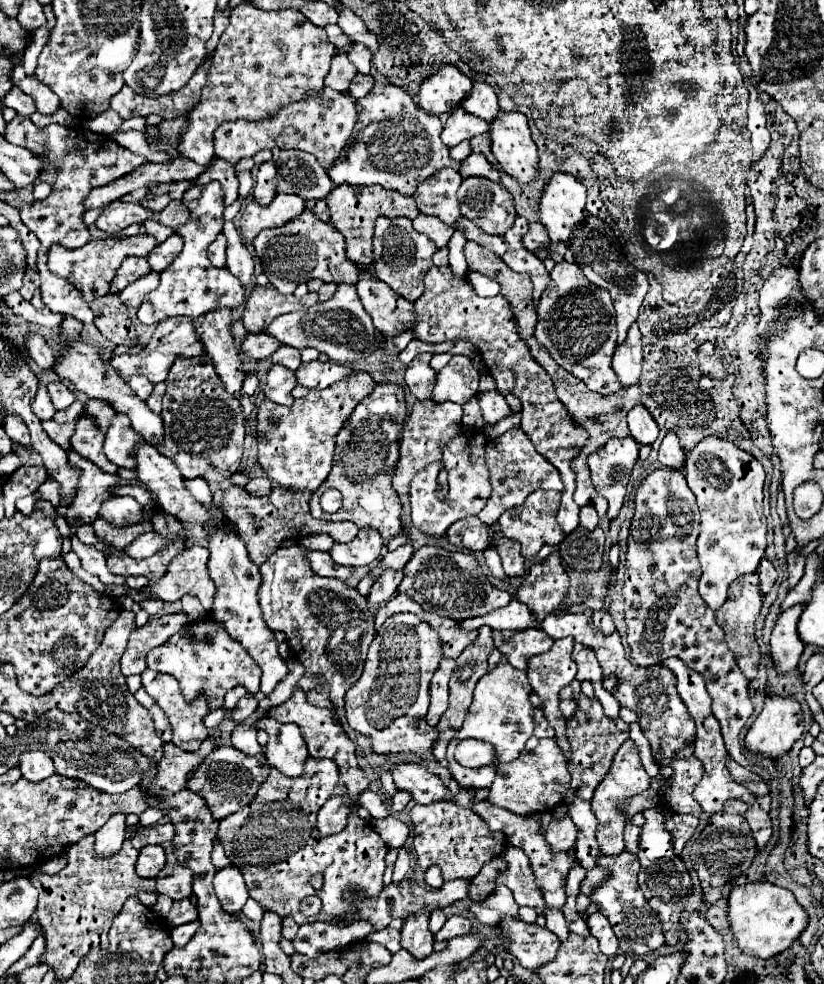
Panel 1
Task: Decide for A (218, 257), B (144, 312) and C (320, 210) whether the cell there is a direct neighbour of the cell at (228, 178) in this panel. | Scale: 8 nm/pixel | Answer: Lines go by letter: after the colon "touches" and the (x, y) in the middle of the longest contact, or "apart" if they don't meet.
A: apart
B: touches (221, 187)
C: apart

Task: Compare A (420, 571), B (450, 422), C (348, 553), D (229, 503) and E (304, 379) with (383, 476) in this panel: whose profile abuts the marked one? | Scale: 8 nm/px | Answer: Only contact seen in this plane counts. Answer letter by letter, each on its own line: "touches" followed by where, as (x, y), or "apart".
A: apart
B: touches (399, 456)
C: touches (376, 530)
D: touches (326, 519)
E: apart

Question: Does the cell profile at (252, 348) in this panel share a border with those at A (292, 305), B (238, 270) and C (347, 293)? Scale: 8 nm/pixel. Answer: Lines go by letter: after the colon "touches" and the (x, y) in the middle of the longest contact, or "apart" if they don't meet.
A: touches (254, 333)
B: apart
C: touches (272, 337)

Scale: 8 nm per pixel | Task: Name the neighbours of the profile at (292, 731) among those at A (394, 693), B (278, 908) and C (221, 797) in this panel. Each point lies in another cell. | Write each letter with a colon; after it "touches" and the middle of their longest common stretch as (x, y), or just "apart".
A: apart
B: touches (288, 775)
C: touches (267, 759)

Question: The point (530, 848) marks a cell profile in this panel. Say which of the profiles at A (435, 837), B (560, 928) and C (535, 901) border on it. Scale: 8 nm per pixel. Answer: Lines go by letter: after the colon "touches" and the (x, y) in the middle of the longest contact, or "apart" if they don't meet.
A: touches (482, 818)
B: touches (553, 908)
C: touches (531, 870)

